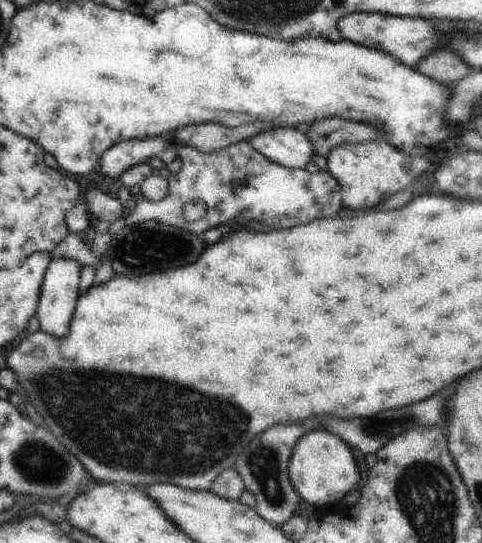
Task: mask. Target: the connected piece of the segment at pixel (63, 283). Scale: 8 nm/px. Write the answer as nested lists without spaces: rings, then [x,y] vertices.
[[[53,258],[49,260],[44,280],[42,280],[42,288],[40,288],[40,300],[38,300],[37,317],[40,322],[39,330],[54,336],[54,338],[64,338],[70,334],[68,326],[70,320],[74,316],[74,308],[76,308],[79,298],[80,271],[82,266],[74,259],[70,258]]]

